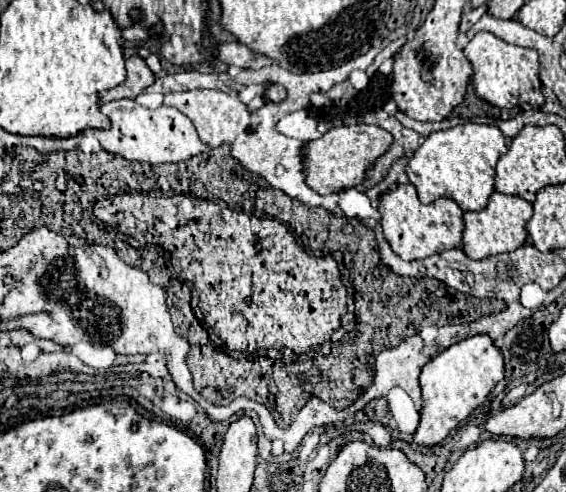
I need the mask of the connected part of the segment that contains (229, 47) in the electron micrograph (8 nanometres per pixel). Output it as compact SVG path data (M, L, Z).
M239 41L221 43L219 61L227 63L229 67L241 67L241 69L261 69L265 65L275 63L271 57L255 53L255 51L251 51L247 45L243 45Z

